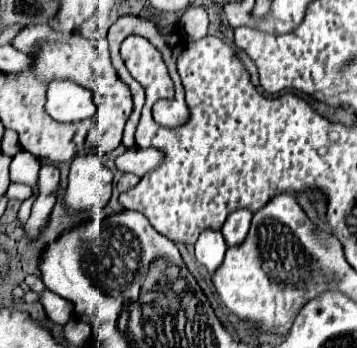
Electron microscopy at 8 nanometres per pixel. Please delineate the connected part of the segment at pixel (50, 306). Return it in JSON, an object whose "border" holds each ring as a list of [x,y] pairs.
{"border":[[[43,292],[41,304],[45,306],[47,316],[57,324],[67,324],[73,318],[73,304],[55,292]]]}

